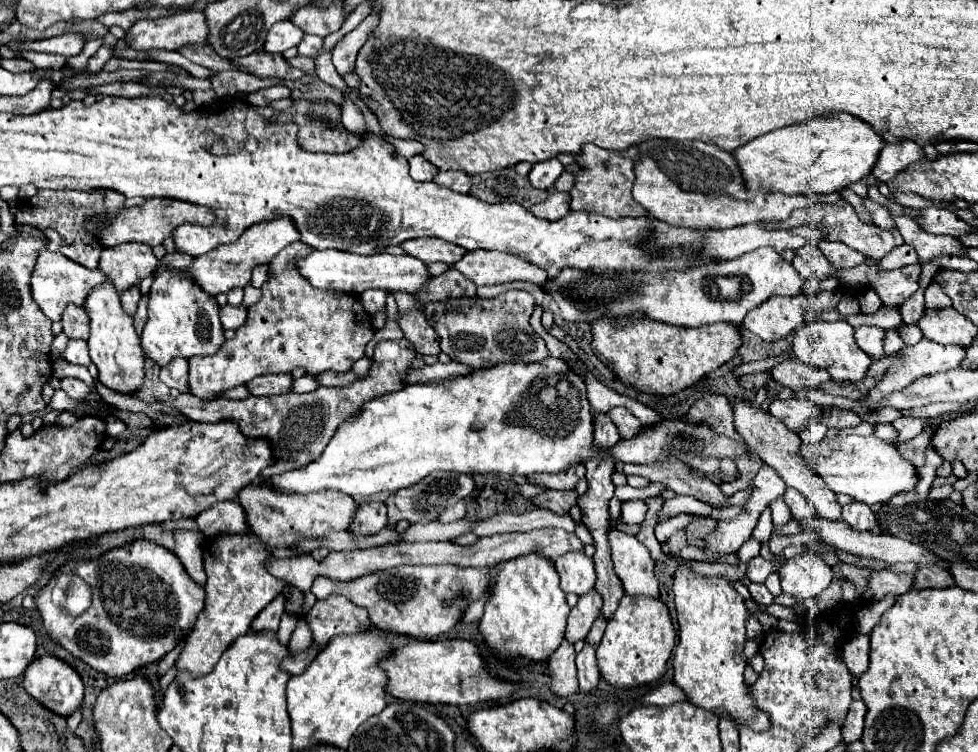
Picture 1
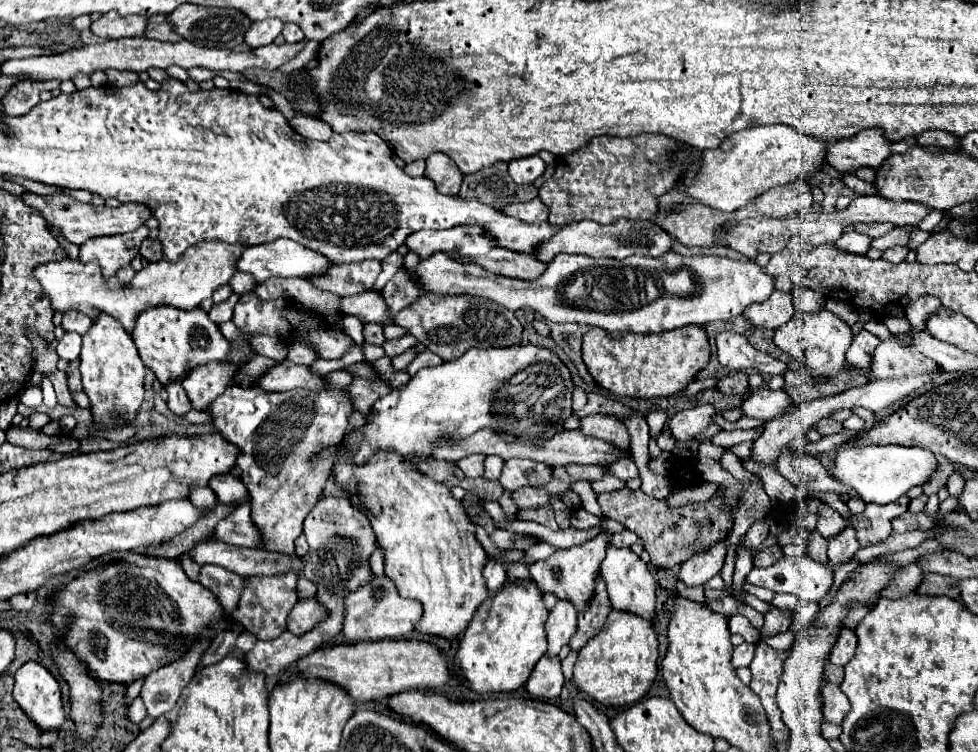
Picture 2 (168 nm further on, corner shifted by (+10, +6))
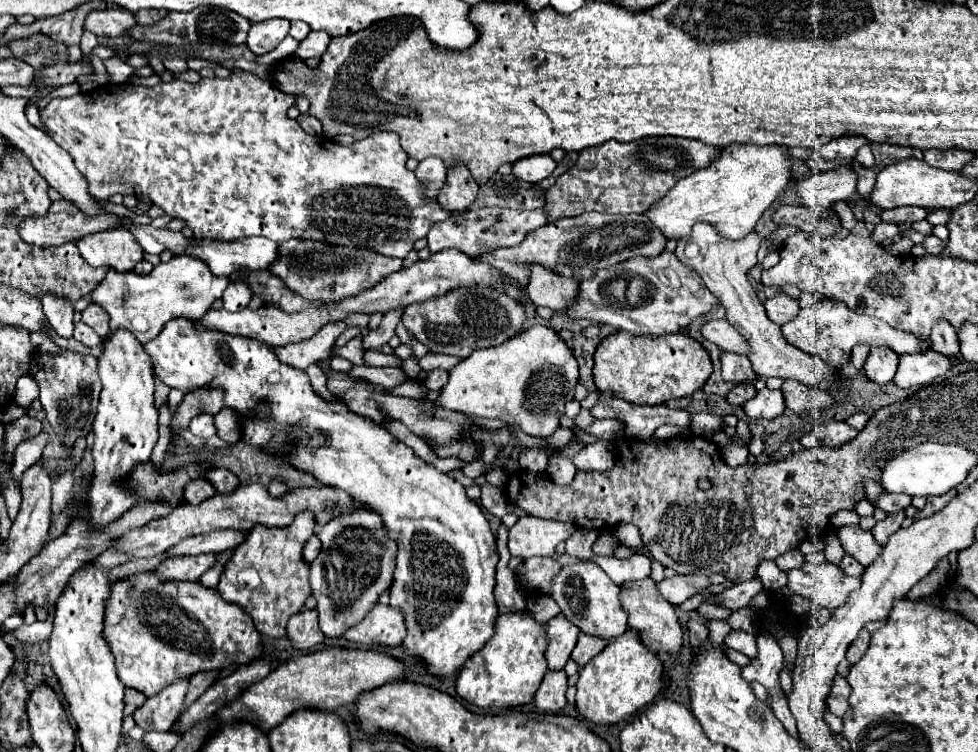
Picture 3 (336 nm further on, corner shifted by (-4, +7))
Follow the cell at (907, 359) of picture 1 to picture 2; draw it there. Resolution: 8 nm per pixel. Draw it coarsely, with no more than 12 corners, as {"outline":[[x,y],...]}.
{"outline":[[895,336],[873,352],[873,378],[937,370]]}

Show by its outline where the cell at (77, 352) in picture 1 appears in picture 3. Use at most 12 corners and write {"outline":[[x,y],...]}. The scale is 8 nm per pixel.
{"outline":[[83,321],[75,325],[73,337],[85,347],[101,343],[99,337]]}

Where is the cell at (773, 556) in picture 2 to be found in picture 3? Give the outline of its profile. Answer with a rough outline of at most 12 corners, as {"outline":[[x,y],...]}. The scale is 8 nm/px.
{"outline":[[801,549],[787,551],[775,559],[781,571],[799,569],[805,563]]}

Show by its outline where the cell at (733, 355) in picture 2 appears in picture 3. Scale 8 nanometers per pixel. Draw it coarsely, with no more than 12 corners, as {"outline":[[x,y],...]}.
{"outline":[[725,319],[703,323],[703,339],[747,355],[747,343]]}

